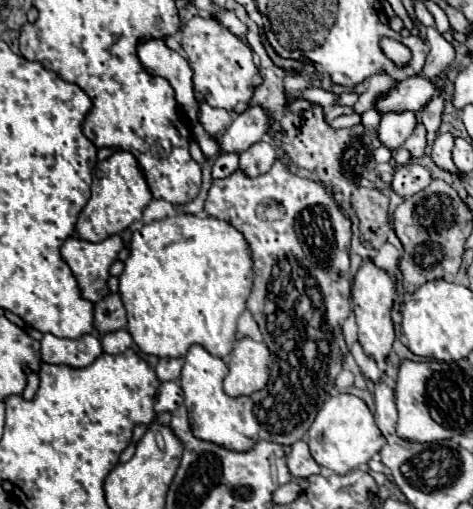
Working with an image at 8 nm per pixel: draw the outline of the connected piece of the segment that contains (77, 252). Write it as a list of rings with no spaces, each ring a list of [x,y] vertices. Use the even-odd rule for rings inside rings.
[[[118,234],[106,238],[104,242],[88,242],[80,240],[76,236],[68,238],[60,252],[62,258],[68,262],[72,268],[78,286],[82,290],[82,296],[90,302],[102,300],[110,290],[108,290],[108,276],[110,276],[110,266],[118,258],[118,252],[122,250],[122,238]]]

